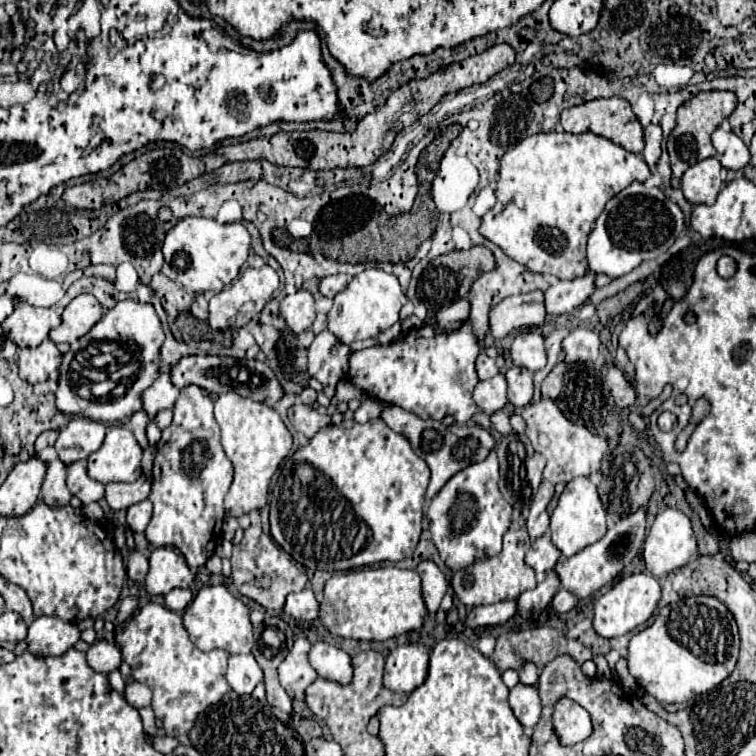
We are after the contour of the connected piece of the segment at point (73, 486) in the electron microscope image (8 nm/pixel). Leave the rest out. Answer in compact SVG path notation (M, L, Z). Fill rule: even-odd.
M86 461L70 463L66 469L68 469L68 477L66 477L68 489L84 505L92 503L92 501L98 501L98 499L104 497L104 485L100 481L94 481L94 479L88 477L88 473L86 473Z

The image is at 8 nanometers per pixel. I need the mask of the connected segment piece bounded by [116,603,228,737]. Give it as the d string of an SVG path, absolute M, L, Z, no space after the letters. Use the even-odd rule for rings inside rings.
M158 603L144 605L126 627L116 635L122 649L122 659L132 667L136 681L152 689L152 709L158 719L162 719L166 735L180 737L190 731L194 719L208 705L222 699L228 691L226 683L226 661L228 653L222 649L212 649L208 653L200 651L184 629L182 615L166 609ZM128 655L128 659L126 659Z

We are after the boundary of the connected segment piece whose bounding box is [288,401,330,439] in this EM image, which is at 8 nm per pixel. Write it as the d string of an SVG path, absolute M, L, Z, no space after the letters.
M294 403L288 409L288 419L292 423L292 427L300 433L304 433L308 439L322 427L330 425L330 415L328 413L320 413L318 409L304 405L304 403Z

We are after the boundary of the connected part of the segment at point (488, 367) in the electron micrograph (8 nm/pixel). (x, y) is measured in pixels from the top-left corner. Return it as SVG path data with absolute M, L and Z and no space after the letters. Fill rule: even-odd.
M484 351L478 355L476 359L476 371L478 371L478 379L490 379L498 373L498 367L494 363L494 359L490 359Z

